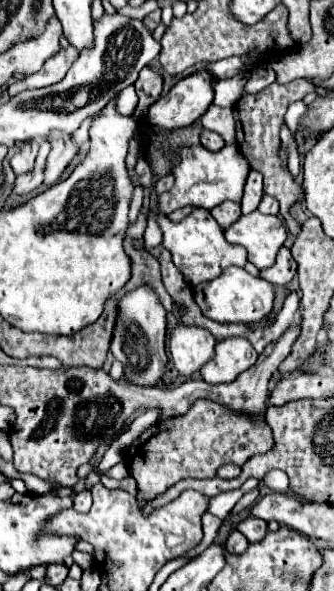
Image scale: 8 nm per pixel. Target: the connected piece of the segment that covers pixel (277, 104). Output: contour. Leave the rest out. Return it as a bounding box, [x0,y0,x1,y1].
[234,80,314,216]

